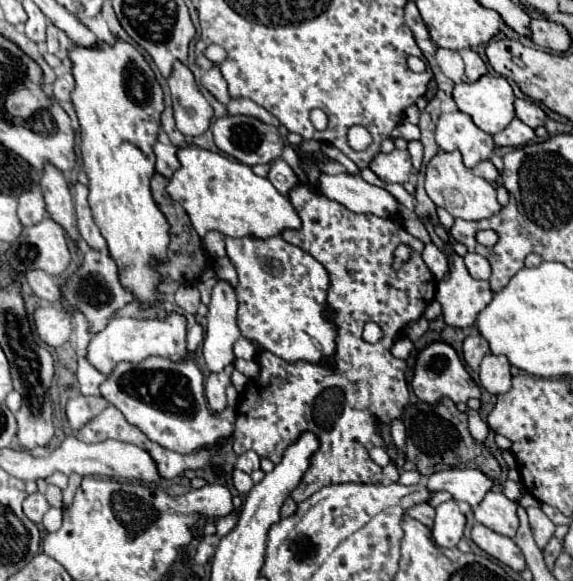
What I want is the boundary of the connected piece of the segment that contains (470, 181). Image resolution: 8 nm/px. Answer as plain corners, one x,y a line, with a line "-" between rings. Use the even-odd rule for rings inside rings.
439,150
431,158
431,162
427,164
427,170
425,170
425,190
427,190
427,196
435,202
435,206
445,208
453,218
481,220
481,218
493,216
501,208
495,198
495,188
487,180
475,176
463,164
459,150
453,150
453,152

